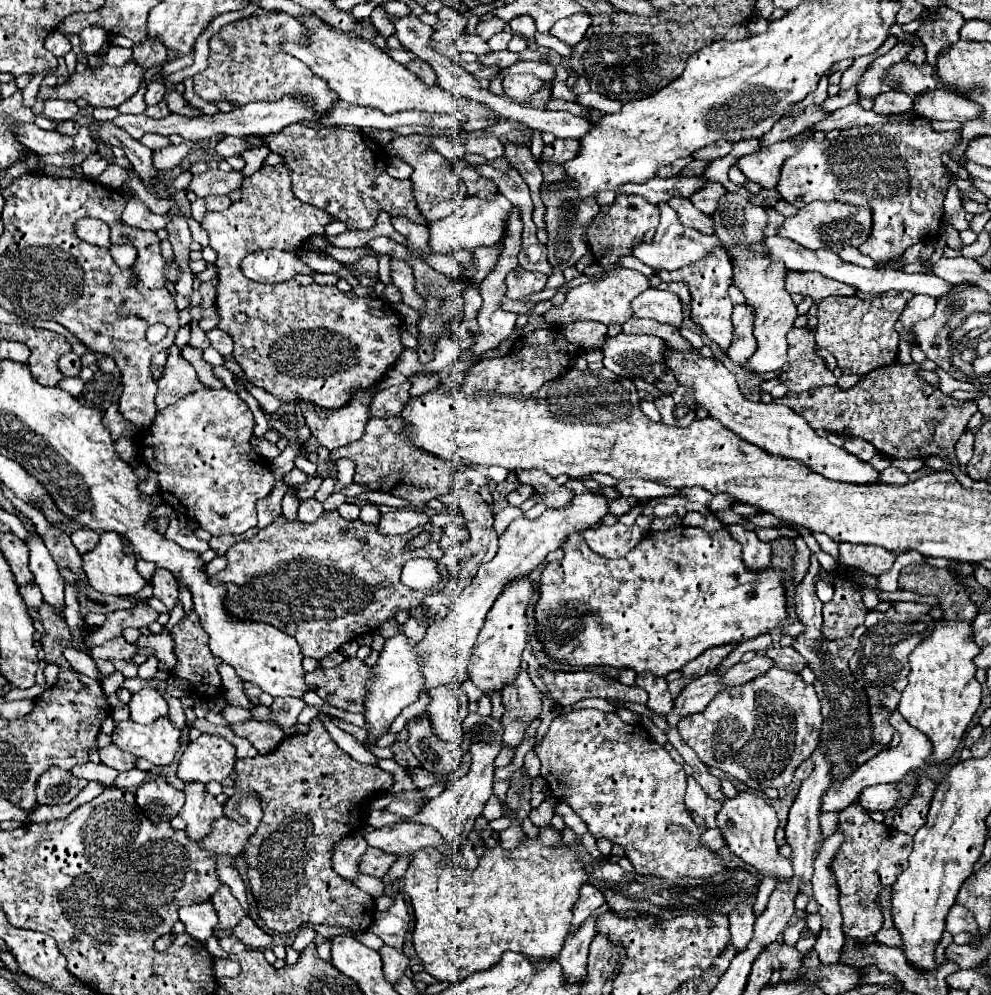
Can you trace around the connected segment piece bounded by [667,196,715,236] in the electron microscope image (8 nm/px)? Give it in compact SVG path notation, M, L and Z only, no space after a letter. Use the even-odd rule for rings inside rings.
M675 196L675 198L667 200L667 204L671 208L675 208L675 212L679 212L679 222L683 226L691 226L691 228L695 228L695 230L699 230L699 232L703 232L707 236L711 236L715 232L713 230L713 218L705 216L703 212L699 212L687 198Z

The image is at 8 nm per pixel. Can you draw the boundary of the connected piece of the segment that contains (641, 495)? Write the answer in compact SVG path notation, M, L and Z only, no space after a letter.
M625 480L625 482L617 482L615 490L621 492L621 496L631 496L637 500L653 500L653 498L663 498L663 496L677 496L681 492L681 488L669 488L669 486L661 486L649 480Z

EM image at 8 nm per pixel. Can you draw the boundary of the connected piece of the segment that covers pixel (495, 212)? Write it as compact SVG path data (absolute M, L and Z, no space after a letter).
M497 194L495 200L479 200L479 198L467 196L463 206L457 208L453 214L429 224L429 248L437 254L449 254L457 250L473 252L475 248L495 246L501 238L503 220L511 212L511 208L513 208L511 202L503 194Z

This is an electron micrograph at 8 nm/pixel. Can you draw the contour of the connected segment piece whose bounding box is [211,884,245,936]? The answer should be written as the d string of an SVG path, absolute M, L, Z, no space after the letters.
M221 884L219 890L213 892L211 896L211 904L219 916L217 926L213 928L213 936L219 930L231 930L239 924L239 920L245 916L245 910L241 908L241 904L235 900L235 896L231 894L227 884Z

